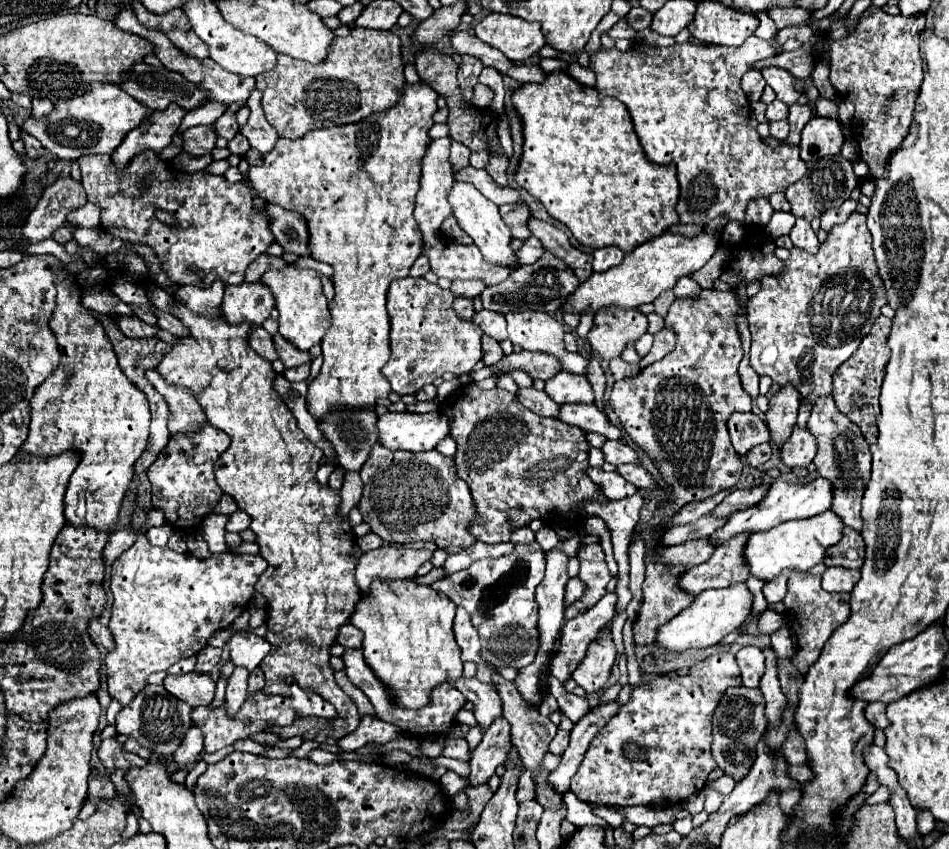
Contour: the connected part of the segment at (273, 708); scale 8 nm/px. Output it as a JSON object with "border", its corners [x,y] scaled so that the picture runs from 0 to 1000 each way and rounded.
{"border":[[[305,803],[307,810],[307,820],[292,820],[292,817],[279,817],[277,813],[262,817],[258,829],[254,829],[254,834],[250,836],[248,843],[241,843],[237,829],[222,834],[222,832],[212,832],[212,834],[203,834],[201,846],[203,853],[208,853],[208,857],[212,857],[216,876],[214,883],[218,888],[229,886],[241,876],[246,876],[252,869],[260,869],[267,867],[271,862],[279,862],[283,857],[290,855],[305,855],[309,853],[309,848],[313,846],[321,846],[321,843],[334,843],[334,846],[342,846],[349,848],[351,843],[355,843],[355,836],[351,834],[351,829],[347,829],[342,822],[338,822],[334,815],[330,815],[328,810],[317,810],[315,806]]]}

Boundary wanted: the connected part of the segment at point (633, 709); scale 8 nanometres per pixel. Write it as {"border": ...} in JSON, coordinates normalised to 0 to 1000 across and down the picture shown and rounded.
{"border":[[[661,733],[656,740],[656,756],[661,770],[663,803],[671,806],[665,817],[665,824],[654,832],[654,836],[642,848],[642,853],[627,867],[616,893],[602,919],[602,933],[614,942],[625,947],[652,947],[652,949],[705,949],[724,942],[728,935],[743,926],[743,919],[749,907],[756,905],[749,888],[751,836],[760,822],[760,817],[768,808],[781,806],[781,794],[772,770],[751,770],[741,780],[728,784],[726,796],[718,799],[692,799],[686,803],[675,801],[671,777],[669,777],[669,756],[665,735]]]}

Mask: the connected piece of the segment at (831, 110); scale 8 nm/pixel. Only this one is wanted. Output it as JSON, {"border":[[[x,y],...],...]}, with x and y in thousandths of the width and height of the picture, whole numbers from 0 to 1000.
{"border":[[[863,115],[859,120],[859,134],[861,137],[871,137],[871,139],[882,139],[882,118],[874,118],[874,115]]]}

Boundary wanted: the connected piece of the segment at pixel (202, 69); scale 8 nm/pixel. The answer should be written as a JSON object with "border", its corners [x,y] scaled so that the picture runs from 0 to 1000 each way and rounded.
{"border":[[[128,12],[128,16],[123,19],[121,24],[121,31],[132,35],[132,38],[138,38],[138,40],[144,40],[144,42],[151,42],[155,45],[161,54],[163,54],[163,66],[172,73],[174,80],[182,82],[182,85],[191,85],[199,97],[203,97],[208,104],[216,104],[216,108],[220,108],[220,120],[233,120],[233,122],[260,122],[262,118],[262,108],[267,108],[269,104],[269,92],[260,92],[260,90],[250,90],[246,85],[239,85],[237,80],[233,80],[227,71],[222,68],[203,68],[203,66],[197,66],[193,64],[191,59],[187,59],[180,47],[172,40],[172,38],[165,38],[165,35],[157,35],[153,31],[149,31],[140,16],[140,12]]]}

